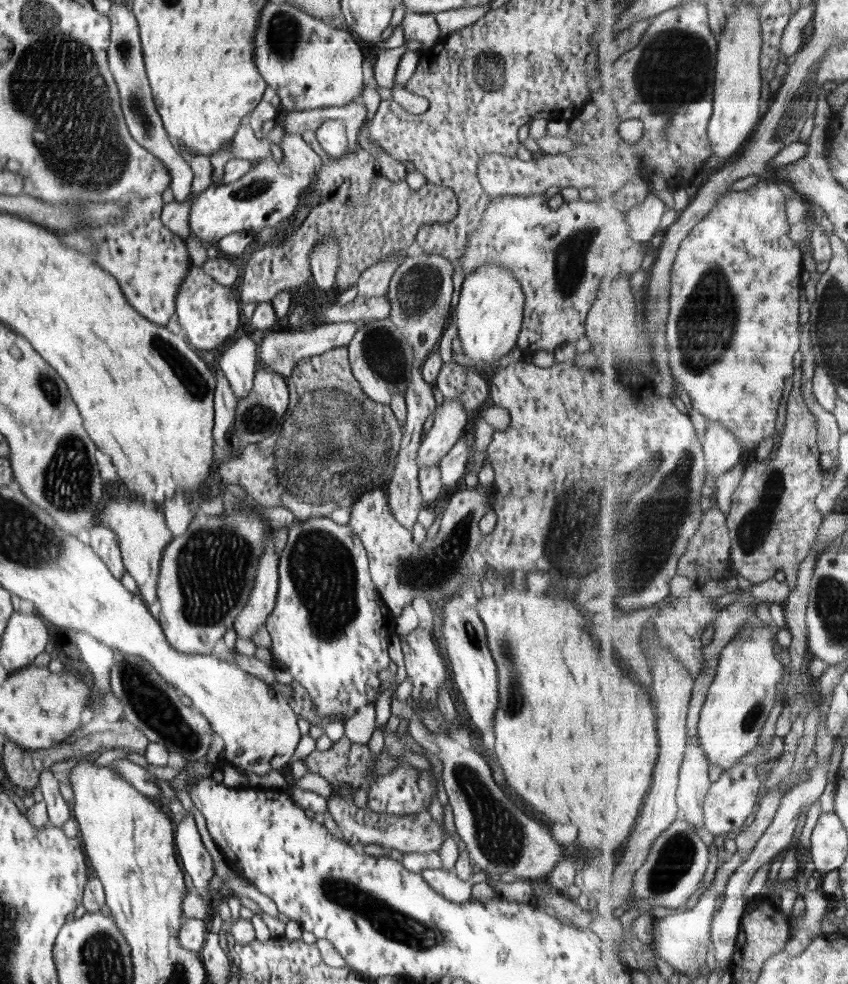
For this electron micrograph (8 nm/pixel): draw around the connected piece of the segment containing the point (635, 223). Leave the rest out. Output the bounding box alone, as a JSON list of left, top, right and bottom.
[628,196,668,244]

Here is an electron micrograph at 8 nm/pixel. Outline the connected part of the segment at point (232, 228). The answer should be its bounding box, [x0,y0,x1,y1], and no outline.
[188,133,324,245]

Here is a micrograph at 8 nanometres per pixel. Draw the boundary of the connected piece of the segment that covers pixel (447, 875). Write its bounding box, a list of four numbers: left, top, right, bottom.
[421,869,472,904]

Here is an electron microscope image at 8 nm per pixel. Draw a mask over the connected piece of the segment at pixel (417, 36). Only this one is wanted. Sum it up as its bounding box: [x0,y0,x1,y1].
[401,11,440,51]

